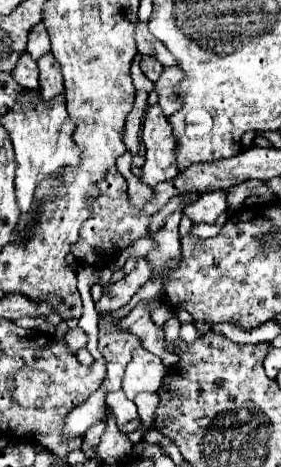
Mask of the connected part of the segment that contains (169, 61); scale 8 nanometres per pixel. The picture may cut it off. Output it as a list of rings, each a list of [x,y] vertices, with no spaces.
[[[136,22],[136,32],[134,32],[134,38],[136,38],[136,46],[138,46],[138,52],[144,54],[144,56],[156,56],[164,68],[168,66],[178,66],[174,56],[170,56],[170,52],[164,48],[164,44],[160,44],[148,30],[146,22]]]

